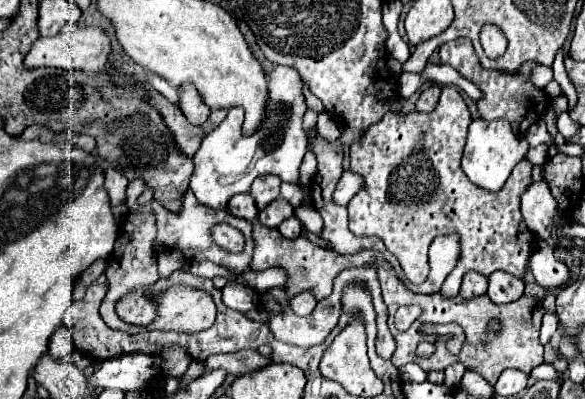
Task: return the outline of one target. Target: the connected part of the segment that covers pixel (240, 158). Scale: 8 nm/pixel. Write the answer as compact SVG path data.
M276 65L268 75L268 103L266 119L252 135L242 133L244 109L232 107L226 119L202 139L198 153L194 155L194 175L190 189L202 205L214 209L226 209L228 199L236 193L248 193L252 181L258 175L274 173L282 181L298 183L298 169L306 153L306 133L302 129L302 117L306 113L306 101L302 95L302 79L292 67Z

